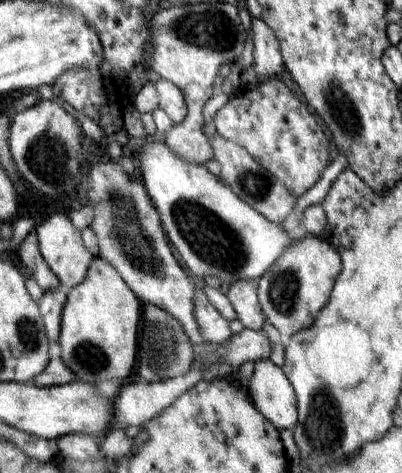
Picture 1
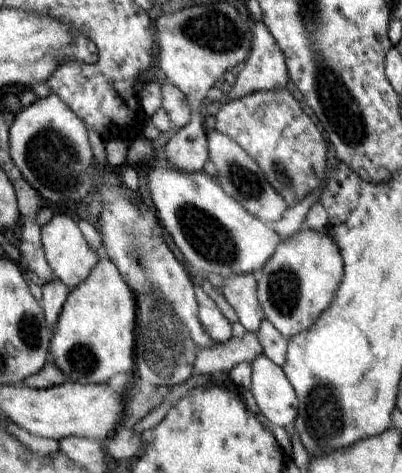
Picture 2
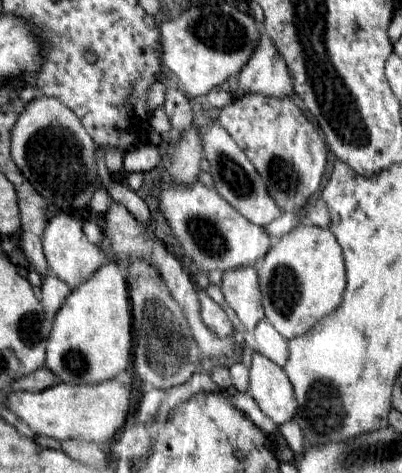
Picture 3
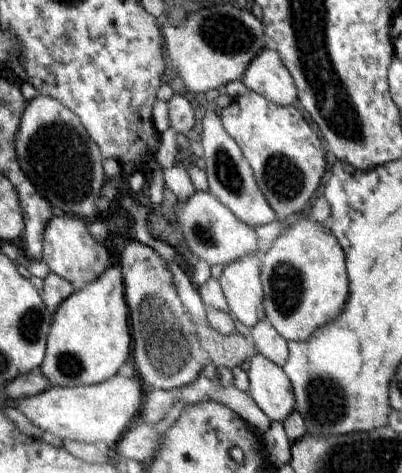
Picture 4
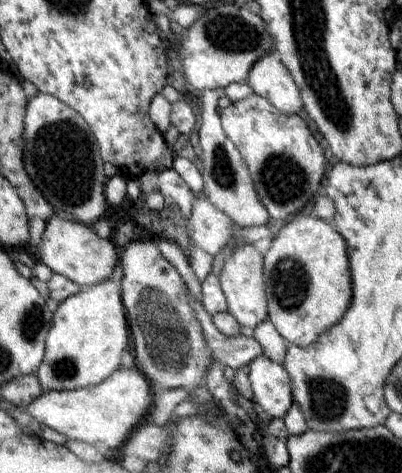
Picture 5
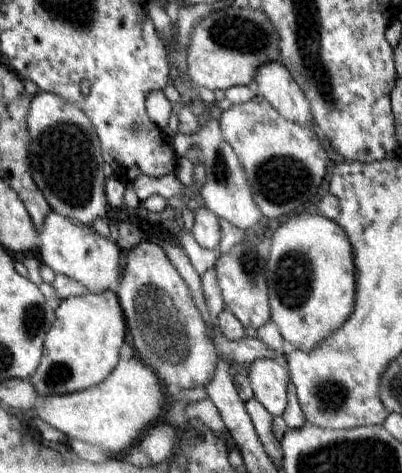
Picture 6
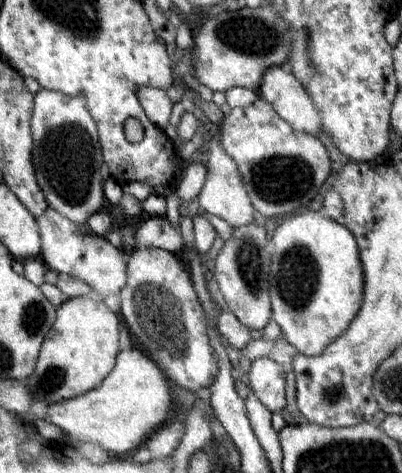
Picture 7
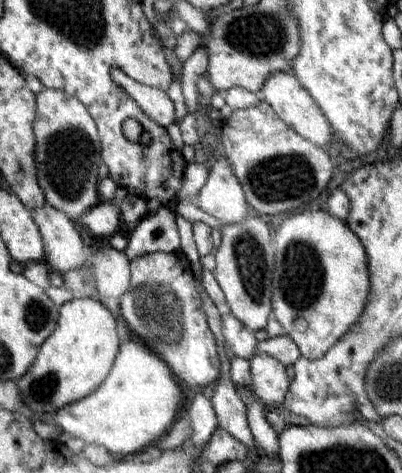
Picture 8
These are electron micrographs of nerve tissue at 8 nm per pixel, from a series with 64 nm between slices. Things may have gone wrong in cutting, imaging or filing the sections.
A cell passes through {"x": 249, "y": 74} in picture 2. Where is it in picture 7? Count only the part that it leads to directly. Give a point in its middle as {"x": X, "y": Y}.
{"x": 280, "y": 88}

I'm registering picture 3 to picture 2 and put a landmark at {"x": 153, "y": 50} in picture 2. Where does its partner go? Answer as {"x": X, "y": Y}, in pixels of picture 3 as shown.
{"x": 153, "y": 50}

